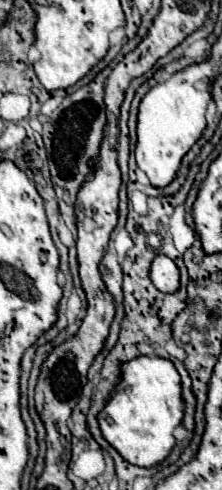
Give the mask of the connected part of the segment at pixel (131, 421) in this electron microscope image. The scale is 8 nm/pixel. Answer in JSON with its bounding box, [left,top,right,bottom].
[98,356,184,466]

